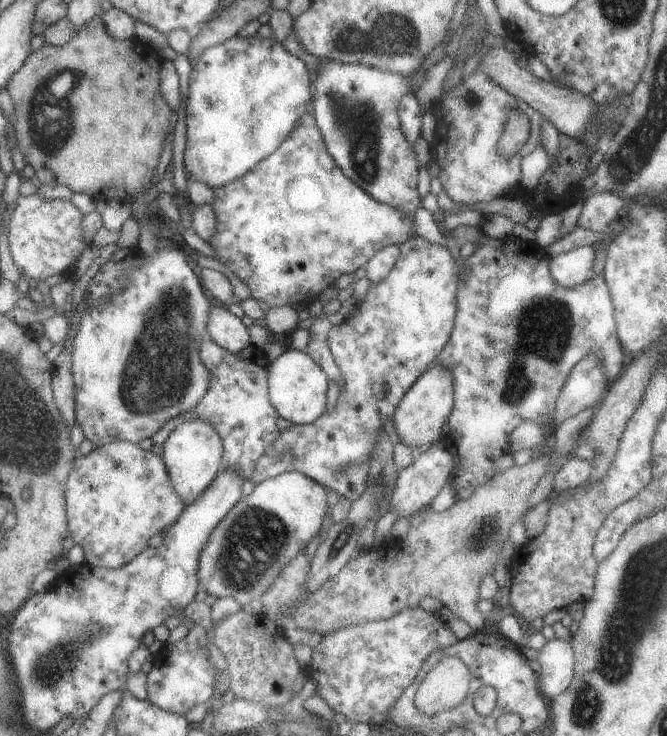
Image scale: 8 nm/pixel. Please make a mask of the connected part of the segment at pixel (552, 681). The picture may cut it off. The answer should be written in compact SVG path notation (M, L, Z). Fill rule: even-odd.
M548 640L539 650L537 658L539 672L536 674L538 687L548 702L569 686L573 674L573 653L570 642Z

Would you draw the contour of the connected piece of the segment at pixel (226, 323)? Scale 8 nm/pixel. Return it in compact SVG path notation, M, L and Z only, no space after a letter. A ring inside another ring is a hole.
M208 306L205 330L207 336L218 347L224 348L225 351L233 354L243 350L243 348L250 344L246 327L241 323L241 319L235 317L227 310L227 306Z

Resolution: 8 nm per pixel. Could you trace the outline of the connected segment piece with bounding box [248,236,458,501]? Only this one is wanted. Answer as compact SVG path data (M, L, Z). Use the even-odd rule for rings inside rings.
M419 236L407 239L403 241L399 246L399 254L393 268L384 276L381 277L377 282L371 283L370 287L366 291L363 299L358 301L356 311L353 316L349 317L342 323L334 325L329 329L326 336L329 350L331 351L332 357L334 358L335 364L337 365L340 377L343 378L344 391L339 392L337 401L335 401L332 409L323 411L323 414L316 418L313 422L307 423L306 425L292 424L279 432L277 438L268 444L268 447L264 450L264 453L259 456L254 464L252 473L248 478L254 486L258 482L264 481L265 479L274 477L275 475L284 473L285 471L295 471L307 476L321 486L324 486L329 491L332 491L337 496L340 495L343 498L352 501L355 497L361 494L364 489L364 485L368 480L368 458L372 448L375 448L377 443L377 435L380 429L382 430L383 422L385 420L391 420L391 416L397 403L401 400L401 397L406 393L408 388L425 372L430 366L431 360L438 355L438 352L445 346L447 339L449 338L453 323L454 316L456 313L456 290L458 283L458 268L456 267L457 261L451 257L449 251L441 245L431 244L431 242L423 239Z

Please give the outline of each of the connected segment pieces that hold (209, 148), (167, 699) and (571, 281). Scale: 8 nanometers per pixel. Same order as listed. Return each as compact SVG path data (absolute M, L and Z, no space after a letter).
M233 35L204 50L190 67L184 108L183 168L189 179L210 189L223 186L251 170L285 140L298 118L308 111L312 98L312 76L308 68L271 38Z
M194 625L181 640L164 643L147 663L143 678L146 700L161 710L184 716L196 704L208 703L212 695L214 677L213 664L208 661L208 633L203 627Z
M589 245L576 246L549 257L548 269L553 282L566 289L581 284L591 274L594 251Z

